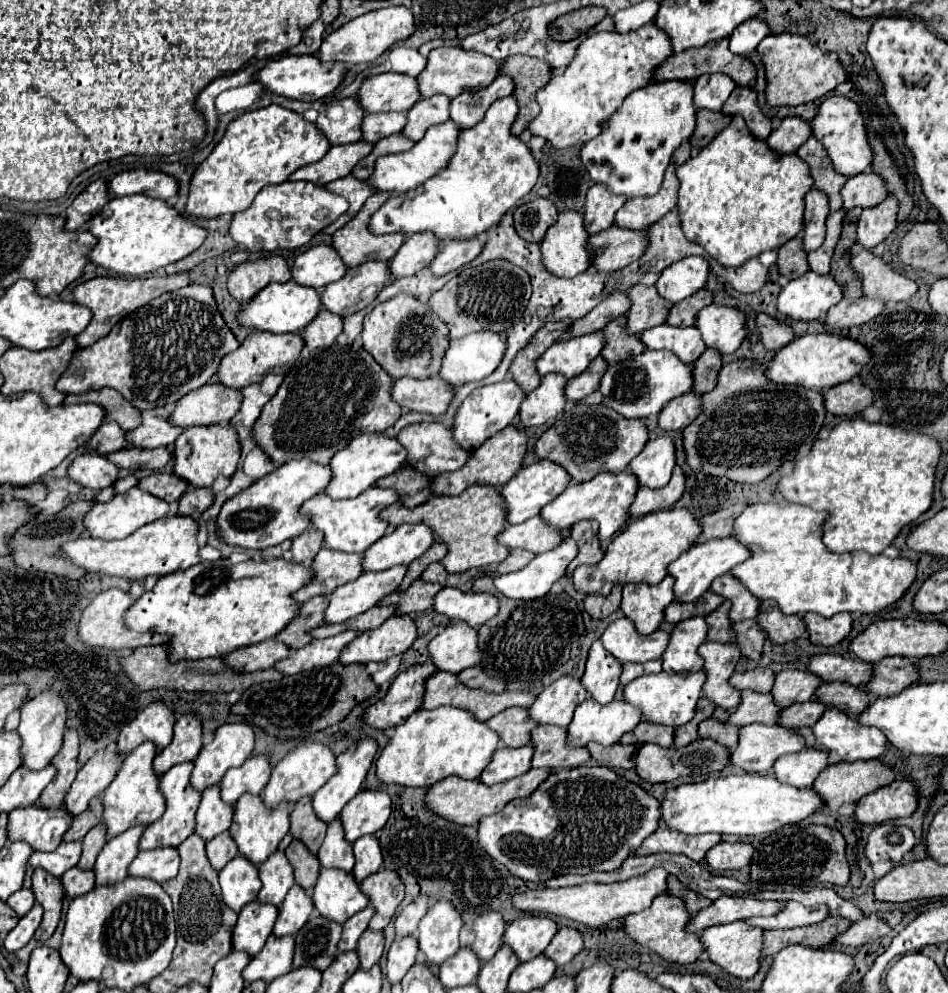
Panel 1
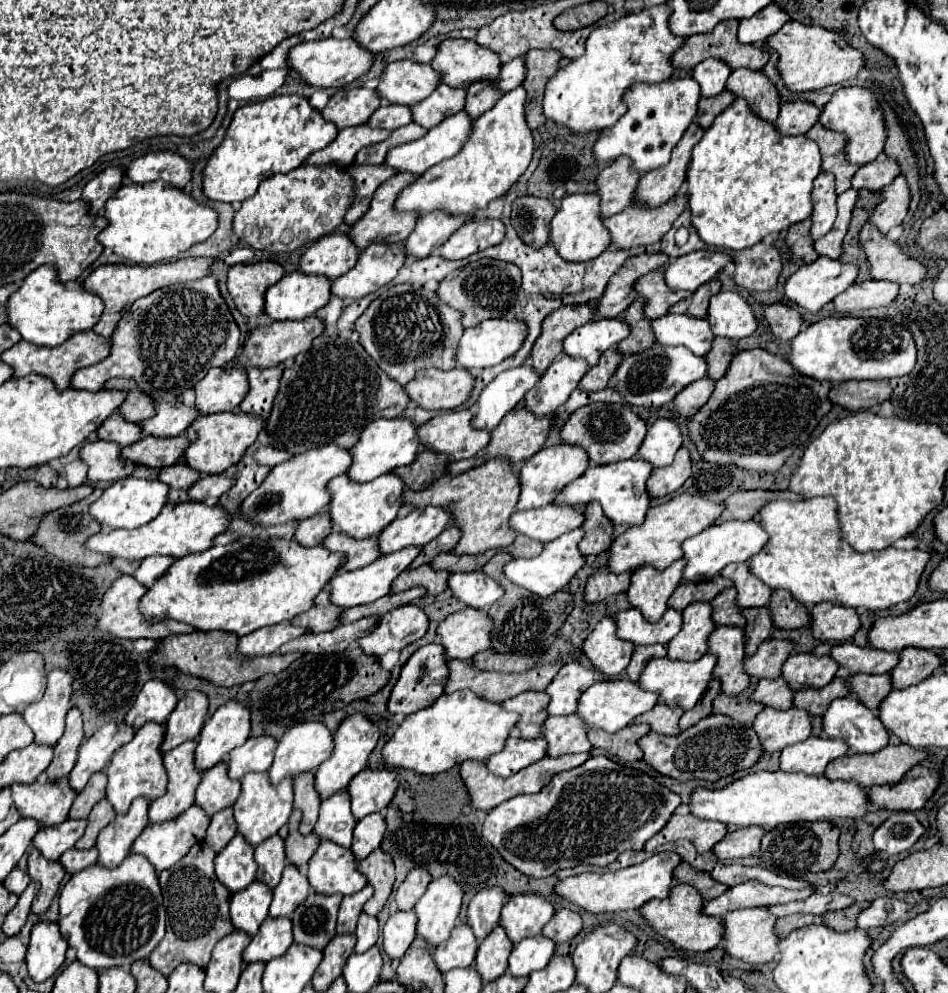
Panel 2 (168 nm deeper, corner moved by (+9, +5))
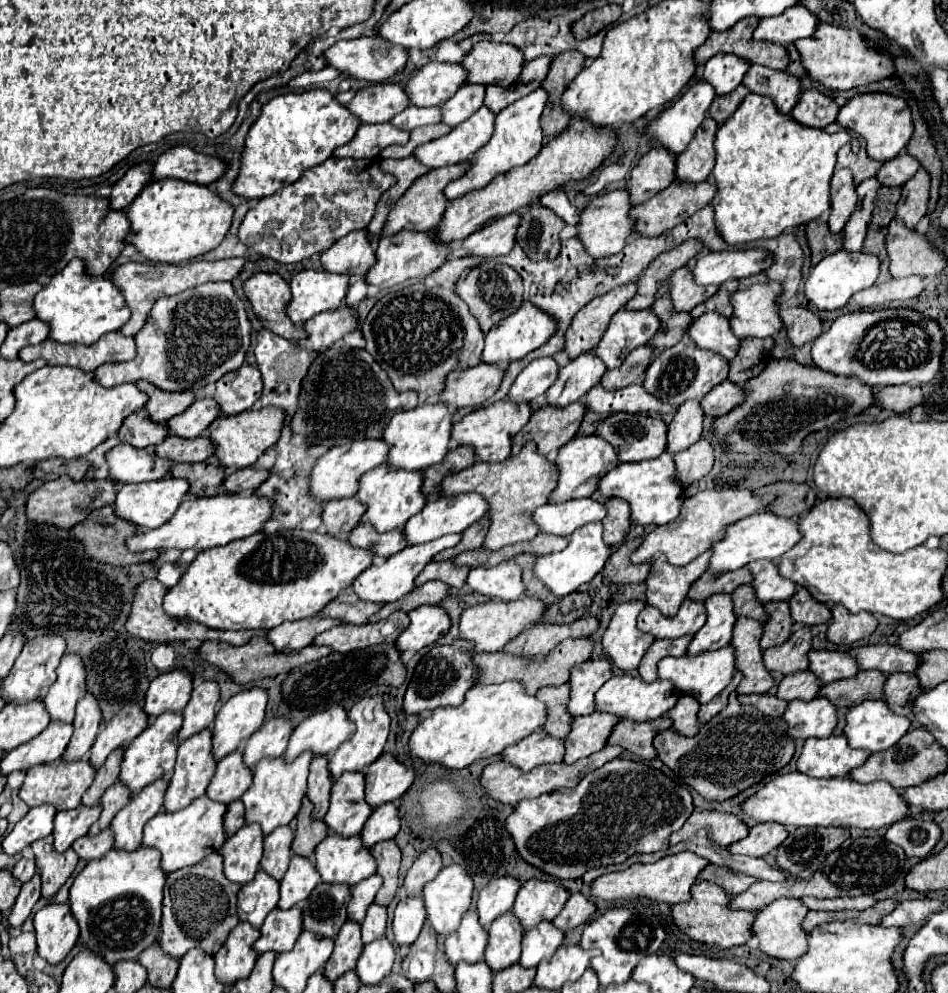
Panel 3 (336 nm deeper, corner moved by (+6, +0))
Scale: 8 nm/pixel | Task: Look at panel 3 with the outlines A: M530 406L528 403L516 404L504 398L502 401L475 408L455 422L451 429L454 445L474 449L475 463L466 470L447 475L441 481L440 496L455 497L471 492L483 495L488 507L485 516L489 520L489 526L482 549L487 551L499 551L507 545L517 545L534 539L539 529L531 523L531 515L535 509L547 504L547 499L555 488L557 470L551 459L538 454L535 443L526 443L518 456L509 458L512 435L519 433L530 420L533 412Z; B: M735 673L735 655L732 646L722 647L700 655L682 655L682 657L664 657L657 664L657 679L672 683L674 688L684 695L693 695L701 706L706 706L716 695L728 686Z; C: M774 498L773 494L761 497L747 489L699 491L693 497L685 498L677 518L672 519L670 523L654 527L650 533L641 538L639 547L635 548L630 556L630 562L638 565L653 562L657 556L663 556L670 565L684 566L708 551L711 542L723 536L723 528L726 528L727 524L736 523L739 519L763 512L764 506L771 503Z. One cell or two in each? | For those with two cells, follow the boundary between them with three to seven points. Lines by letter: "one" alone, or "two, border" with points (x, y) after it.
A: two, border (509, 458), (498, 462), (475, 462)
B: one
C: one

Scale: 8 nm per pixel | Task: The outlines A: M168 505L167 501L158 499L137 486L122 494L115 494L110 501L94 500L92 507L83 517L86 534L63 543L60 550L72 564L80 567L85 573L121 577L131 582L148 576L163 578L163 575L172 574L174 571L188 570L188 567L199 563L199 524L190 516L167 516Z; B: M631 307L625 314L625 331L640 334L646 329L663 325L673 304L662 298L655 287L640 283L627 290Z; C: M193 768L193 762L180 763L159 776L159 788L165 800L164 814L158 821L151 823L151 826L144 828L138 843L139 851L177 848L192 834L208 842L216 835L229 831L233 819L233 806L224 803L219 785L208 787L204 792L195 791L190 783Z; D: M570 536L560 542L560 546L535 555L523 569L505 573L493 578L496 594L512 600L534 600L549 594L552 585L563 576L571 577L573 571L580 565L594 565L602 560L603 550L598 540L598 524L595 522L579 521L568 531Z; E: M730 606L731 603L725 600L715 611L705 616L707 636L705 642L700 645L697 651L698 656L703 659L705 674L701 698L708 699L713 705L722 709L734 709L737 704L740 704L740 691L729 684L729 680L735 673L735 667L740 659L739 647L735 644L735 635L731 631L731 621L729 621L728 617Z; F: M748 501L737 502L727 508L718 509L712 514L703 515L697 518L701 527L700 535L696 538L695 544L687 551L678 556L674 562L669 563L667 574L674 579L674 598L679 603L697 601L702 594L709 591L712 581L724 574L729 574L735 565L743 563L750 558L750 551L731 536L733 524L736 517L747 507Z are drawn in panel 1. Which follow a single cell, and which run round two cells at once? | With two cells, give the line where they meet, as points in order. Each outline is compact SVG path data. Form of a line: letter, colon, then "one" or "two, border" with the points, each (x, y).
A: two, border (166, 516), (147, 522), (123, 538), (106, 540), (85, 534)
B: one
C: two, border (201, 792), (194, 814), (194, 833)
D: two, border (569, 537), (575, 540), (576, 553), (567, 565), (564, 572), (565, 575)
E: two, border (705, 642), (720, 642), (734, 644)
F: two, border (730, 536), (711, 538), (705, 542), (695, 544)

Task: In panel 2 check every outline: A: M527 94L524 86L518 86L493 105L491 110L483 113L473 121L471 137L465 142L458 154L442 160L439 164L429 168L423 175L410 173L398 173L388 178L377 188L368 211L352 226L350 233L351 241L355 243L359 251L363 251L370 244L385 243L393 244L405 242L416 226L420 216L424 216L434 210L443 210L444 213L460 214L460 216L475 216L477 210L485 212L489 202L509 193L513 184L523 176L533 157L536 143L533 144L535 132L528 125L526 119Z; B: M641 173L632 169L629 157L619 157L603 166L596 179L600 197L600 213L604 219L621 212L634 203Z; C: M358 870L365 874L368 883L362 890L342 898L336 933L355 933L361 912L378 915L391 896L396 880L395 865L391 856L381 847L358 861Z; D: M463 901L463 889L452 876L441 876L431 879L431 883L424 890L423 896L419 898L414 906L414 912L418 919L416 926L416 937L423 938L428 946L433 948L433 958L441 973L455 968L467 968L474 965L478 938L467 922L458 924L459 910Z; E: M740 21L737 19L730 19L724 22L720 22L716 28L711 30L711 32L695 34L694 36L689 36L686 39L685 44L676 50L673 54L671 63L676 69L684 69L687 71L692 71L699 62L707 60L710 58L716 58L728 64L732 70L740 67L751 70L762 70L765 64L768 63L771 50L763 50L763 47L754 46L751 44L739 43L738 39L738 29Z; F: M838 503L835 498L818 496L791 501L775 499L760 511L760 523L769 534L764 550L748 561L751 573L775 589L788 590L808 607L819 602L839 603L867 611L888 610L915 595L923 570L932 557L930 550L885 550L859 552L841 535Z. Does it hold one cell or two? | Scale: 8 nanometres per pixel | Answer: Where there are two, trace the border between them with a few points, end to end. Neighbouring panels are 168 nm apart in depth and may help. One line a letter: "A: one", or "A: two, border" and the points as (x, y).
A: two, border (418, 177), (397, 196), (394, 205), (400, 210), (412, 210), (420, 215)
B: one
C: two, border (367, 883), (373, 888), (373, 892), (364, 903), (363, 910)
D: two, border (457, 923), (449, 936), (433, 948)
E: one
F: one

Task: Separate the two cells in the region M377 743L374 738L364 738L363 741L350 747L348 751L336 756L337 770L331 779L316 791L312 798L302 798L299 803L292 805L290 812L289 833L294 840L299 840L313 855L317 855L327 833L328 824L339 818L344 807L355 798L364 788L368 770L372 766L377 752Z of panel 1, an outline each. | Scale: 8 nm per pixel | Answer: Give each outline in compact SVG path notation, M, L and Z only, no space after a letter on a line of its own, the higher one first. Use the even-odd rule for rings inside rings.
M364 738L356 746L352 746L348 751L336 756L337 770L335 774L311 798L313 811L323 823L330 824L339 818L342 809L364 788L366 775L376 756L376 749L377 743L374 738Z
M302 798L292 805L289 833L299 840L313 855L317 855L327 833L328 824L316 817L311 798Z

